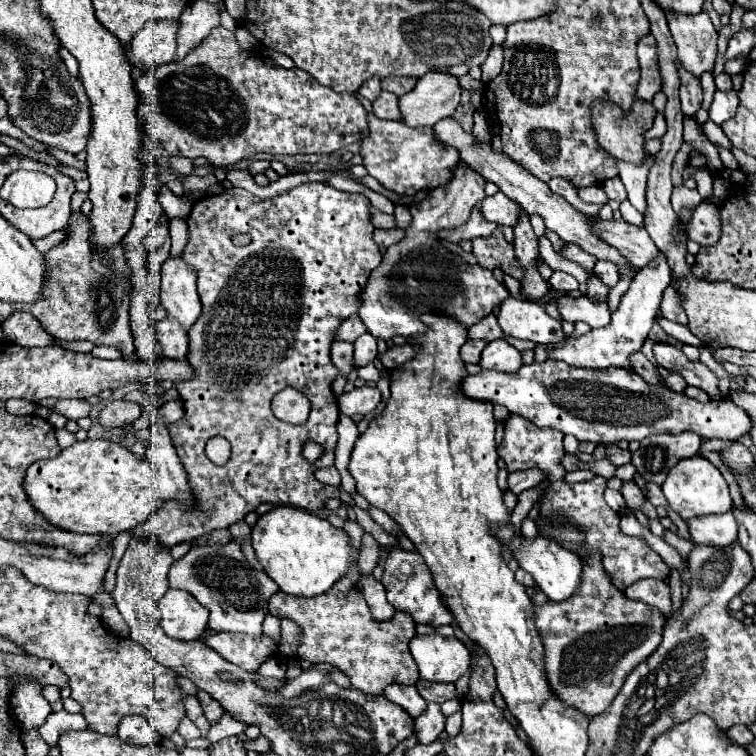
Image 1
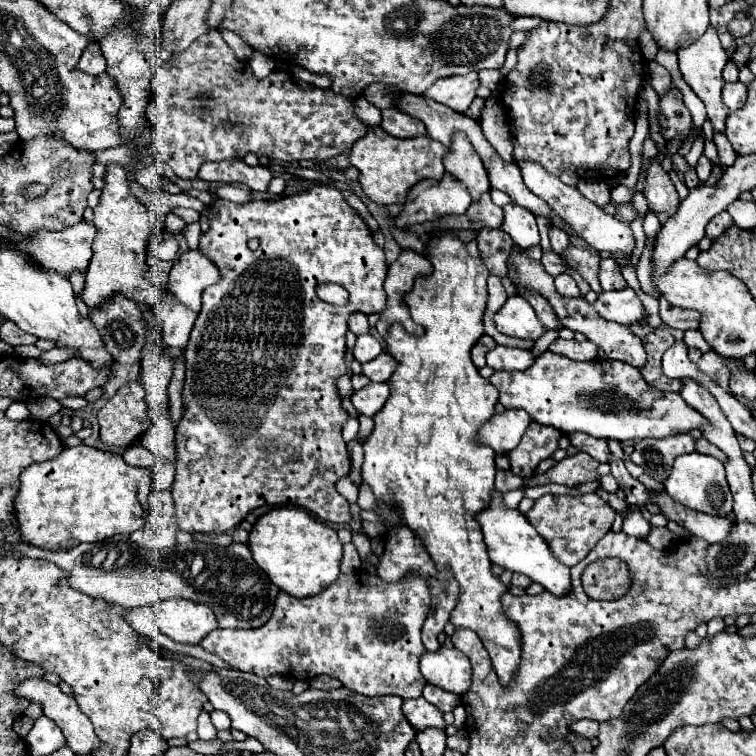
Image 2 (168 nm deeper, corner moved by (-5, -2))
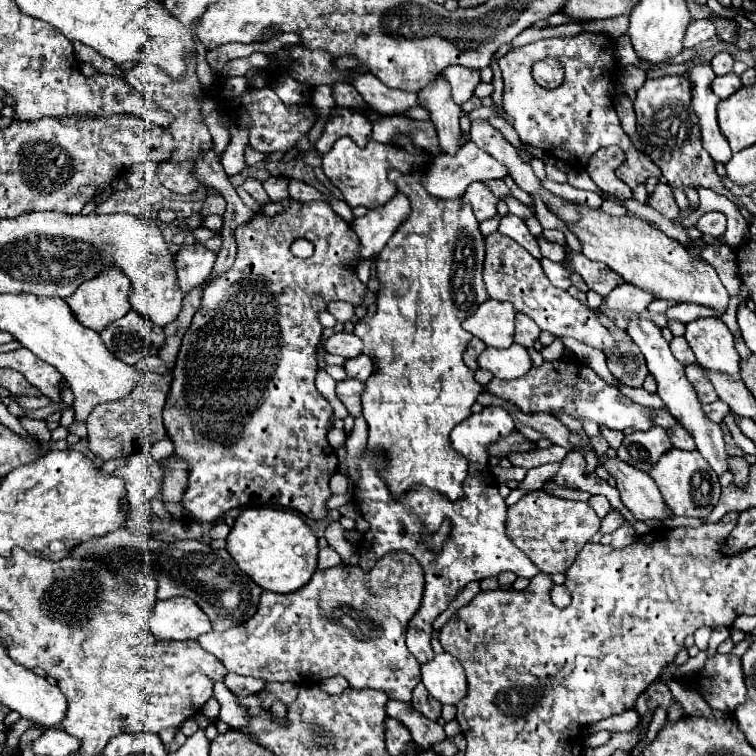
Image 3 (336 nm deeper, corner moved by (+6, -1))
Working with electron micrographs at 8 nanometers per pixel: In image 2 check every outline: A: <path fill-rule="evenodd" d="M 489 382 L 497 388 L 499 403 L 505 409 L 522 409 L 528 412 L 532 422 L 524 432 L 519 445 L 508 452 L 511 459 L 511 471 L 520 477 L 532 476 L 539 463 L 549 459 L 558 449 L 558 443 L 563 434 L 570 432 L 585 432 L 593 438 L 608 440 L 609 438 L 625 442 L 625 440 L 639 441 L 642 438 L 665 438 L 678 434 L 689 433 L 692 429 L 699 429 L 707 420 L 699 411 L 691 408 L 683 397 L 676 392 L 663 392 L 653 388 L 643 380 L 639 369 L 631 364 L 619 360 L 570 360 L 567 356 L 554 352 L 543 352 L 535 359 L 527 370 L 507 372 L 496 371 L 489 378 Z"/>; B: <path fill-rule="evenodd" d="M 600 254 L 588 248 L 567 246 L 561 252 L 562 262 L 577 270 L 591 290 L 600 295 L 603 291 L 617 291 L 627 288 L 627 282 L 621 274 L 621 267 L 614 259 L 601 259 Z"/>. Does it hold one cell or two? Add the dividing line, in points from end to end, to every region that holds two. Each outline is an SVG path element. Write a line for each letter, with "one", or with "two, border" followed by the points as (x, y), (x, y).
A: two, border (532, 421), (557, 427), (563, 433)
B: two, border (602, 259), (598, 263), (596, 274), (602, 290)

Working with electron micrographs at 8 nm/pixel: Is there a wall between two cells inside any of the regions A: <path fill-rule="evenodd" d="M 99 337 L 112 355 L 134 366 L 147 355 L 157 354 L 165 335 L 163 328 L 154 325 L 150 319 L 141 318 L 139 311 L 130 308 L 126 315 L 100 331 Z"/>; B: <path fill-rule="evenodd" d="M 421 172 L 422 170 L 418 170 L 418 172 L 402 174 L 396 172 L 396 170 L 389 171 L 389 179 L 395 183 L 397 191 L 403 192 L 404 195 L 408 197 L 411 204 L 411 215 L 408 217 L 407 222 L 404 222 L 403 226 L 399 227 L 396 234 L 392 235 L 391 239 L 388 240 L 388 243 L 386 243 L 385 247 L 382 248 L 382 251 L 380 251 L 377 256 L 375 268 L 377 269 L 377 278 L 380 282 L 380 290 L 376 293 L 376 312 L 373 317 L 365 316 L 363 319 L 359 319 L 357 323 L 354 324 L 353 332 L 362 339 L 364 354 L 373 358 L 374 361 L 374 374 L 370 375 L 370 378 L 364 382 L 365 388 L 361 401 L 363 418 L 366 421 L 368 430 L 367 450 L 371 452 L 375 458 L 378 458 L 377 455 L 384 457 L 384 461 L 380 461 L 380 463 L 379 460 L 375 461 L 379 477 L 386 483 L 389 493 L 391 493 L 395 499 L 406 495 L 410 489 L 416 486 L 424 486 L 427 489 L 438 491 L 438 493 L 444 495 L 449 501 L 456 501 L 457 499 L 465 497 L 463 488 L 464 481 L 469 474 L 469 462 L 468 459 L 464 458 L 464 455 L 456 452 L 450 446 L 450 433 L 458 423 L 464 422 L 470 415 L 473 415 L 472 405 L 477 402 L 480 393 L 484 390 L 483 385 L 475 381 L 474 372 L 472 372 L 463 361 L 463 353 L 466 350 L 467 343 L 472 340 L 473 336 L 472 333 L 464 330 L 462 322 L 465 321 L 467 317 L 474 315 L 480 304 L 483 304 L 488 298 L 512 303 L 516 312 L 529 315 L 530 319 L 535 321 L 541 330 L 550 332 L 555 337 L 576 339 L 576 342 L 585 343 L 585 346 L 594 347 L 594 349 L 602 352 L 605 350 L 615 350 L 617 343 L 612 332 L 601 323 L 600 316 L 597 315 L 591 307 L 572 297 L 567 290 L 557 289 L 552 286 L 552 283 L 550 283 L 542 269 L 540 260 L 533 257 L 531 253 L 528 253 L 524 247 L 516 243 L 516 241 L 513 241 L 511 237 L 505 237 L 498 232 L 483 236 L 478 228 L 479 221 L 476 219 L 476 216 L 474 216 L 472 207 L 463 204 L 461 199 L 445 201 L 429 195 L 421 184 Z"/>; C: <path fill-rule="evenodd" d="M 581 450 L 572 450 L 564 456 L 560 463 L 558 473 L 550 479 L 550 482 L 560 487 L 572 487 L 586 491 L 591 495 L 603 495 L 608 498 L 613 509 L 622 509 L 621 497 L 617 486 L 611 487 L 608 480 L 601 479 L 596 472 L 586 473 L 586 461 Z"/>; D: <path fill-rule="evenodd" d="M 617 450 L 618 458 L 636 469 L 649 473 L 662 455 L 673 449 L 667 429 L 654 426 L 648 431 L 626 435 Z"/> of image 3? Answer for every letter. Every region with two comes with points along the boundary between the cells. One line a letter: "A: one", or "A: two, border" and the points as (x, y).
A: one
B: two, border (485, 236), (482, 279), (485, 291), (489, 297)
C: one
D: one

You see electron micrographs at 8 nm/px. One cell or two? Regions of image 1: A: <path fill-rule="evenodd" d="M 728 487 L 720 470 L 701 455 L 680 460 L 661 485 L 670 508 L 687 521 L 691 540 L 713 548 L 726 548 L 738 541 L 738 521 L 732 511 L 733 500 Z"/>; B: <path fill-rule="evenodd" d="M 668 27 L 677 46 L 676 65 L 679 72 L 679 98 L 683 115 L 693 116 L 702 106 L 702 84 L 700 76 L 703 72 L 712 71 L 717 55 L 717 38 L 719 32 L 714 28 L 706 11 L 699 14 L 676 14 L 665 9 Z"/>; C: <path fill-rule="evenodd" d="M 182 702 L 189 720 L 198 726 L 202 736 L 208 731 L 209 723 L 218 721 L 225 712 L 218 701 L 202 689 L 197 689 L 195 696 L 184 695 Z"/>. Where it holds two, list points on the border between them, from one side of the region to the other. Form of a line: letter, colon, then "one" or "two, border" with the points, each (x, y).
A: two, border (731, 510), (724, 513), (711, 513), (691, 517), (686, 520)
B: two, border (677, 58), (688, 70), (699, 77)
C: two, border (195, 696), (201, 705), (203, 715), (209, 722)

